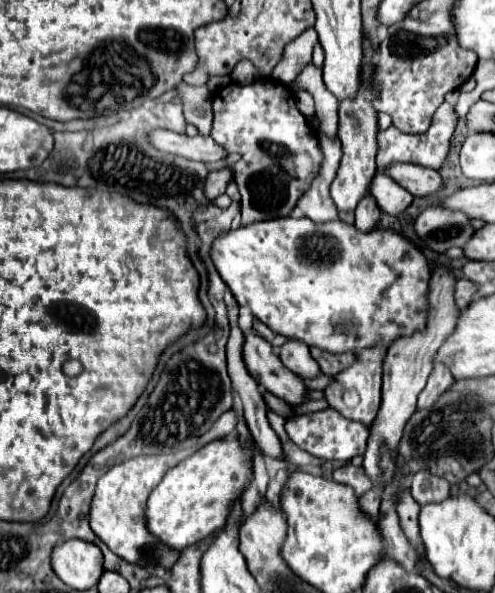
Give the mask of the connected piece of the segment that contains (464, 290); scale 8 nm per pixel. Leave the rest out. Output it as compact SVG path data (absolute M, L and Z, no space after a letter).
M467 277L457 281L457 289L455 289L455 299L461 311L465 311L469 307L469 303L473 301L473 295L477 293L477 285L473 281L469 281Z

